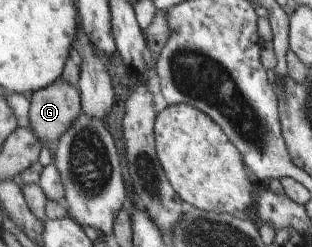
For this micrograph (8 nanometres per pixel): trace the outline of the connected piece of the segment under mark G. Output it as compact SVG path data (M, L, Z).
M60 78L32 93L28 108L29 129L41 143L57 140L79 117L80 110L78 88Z

